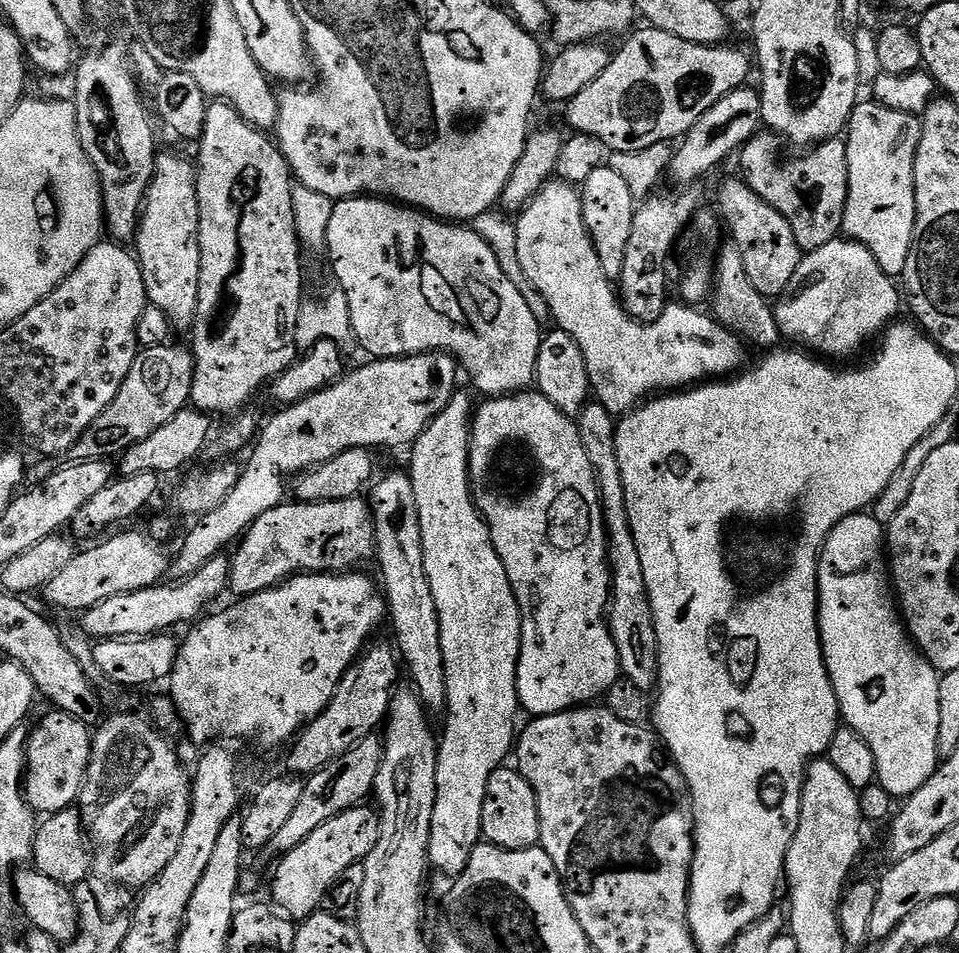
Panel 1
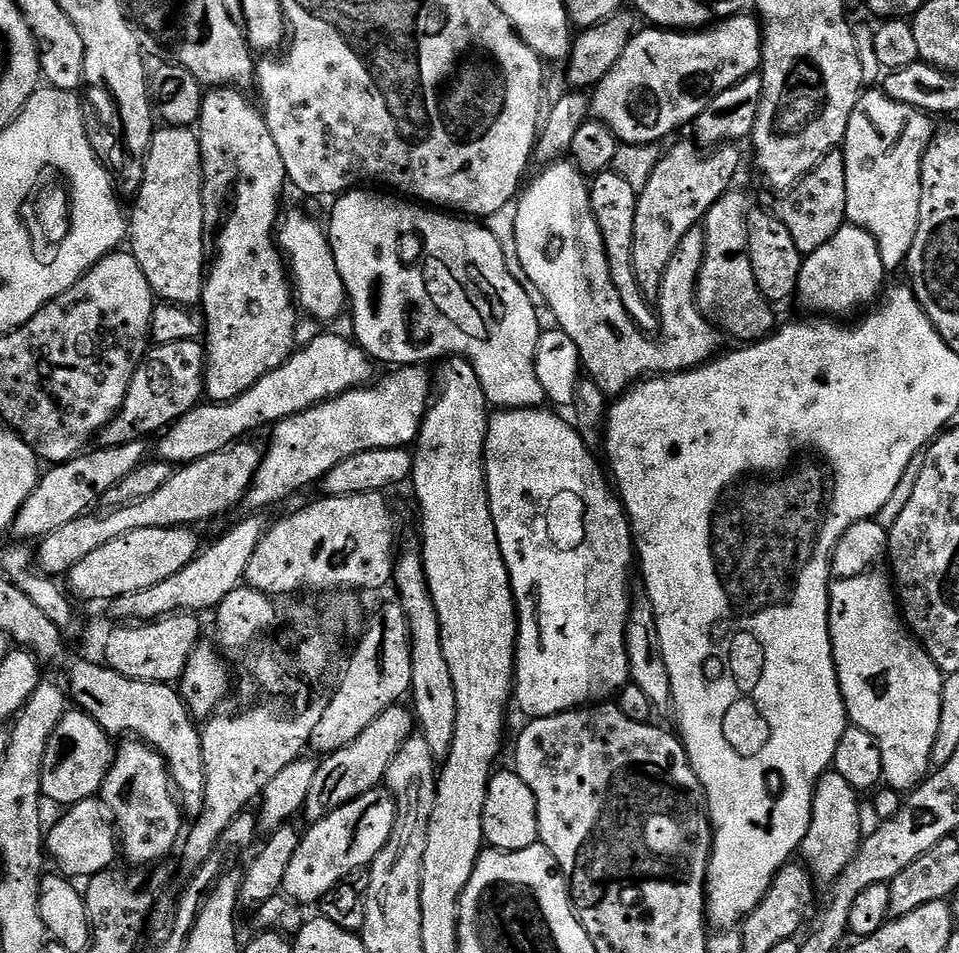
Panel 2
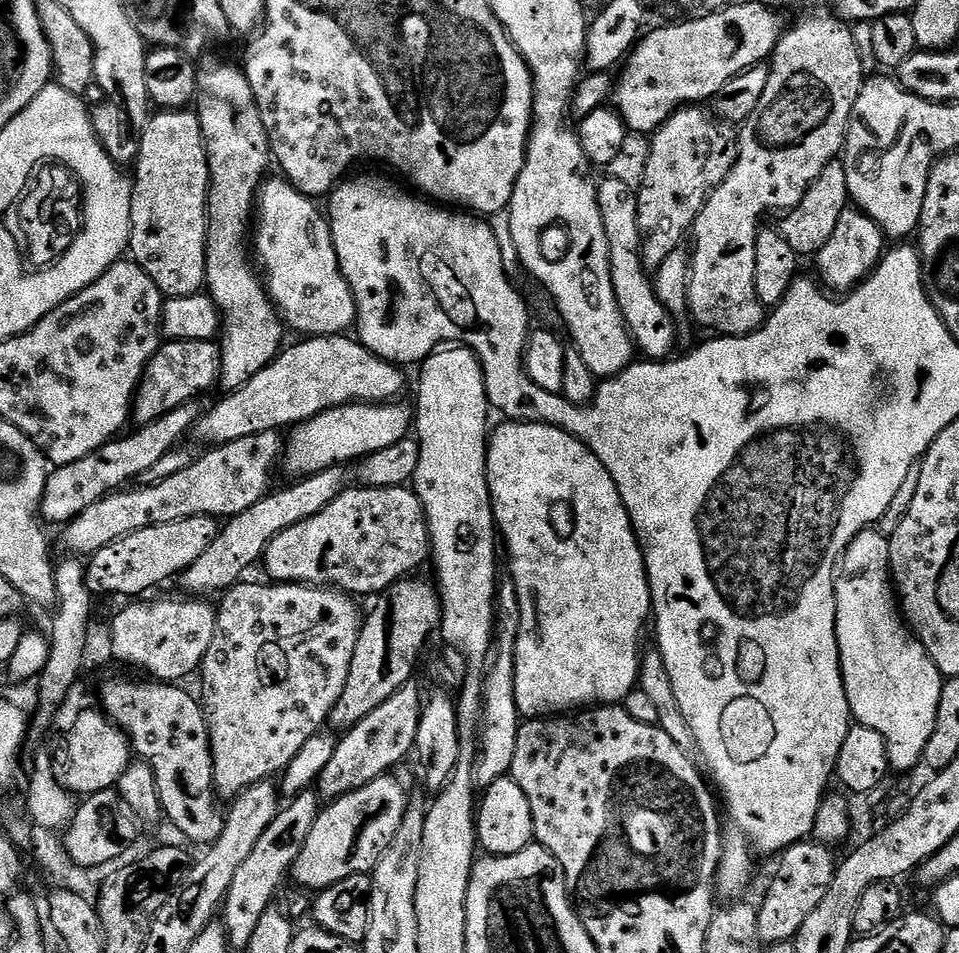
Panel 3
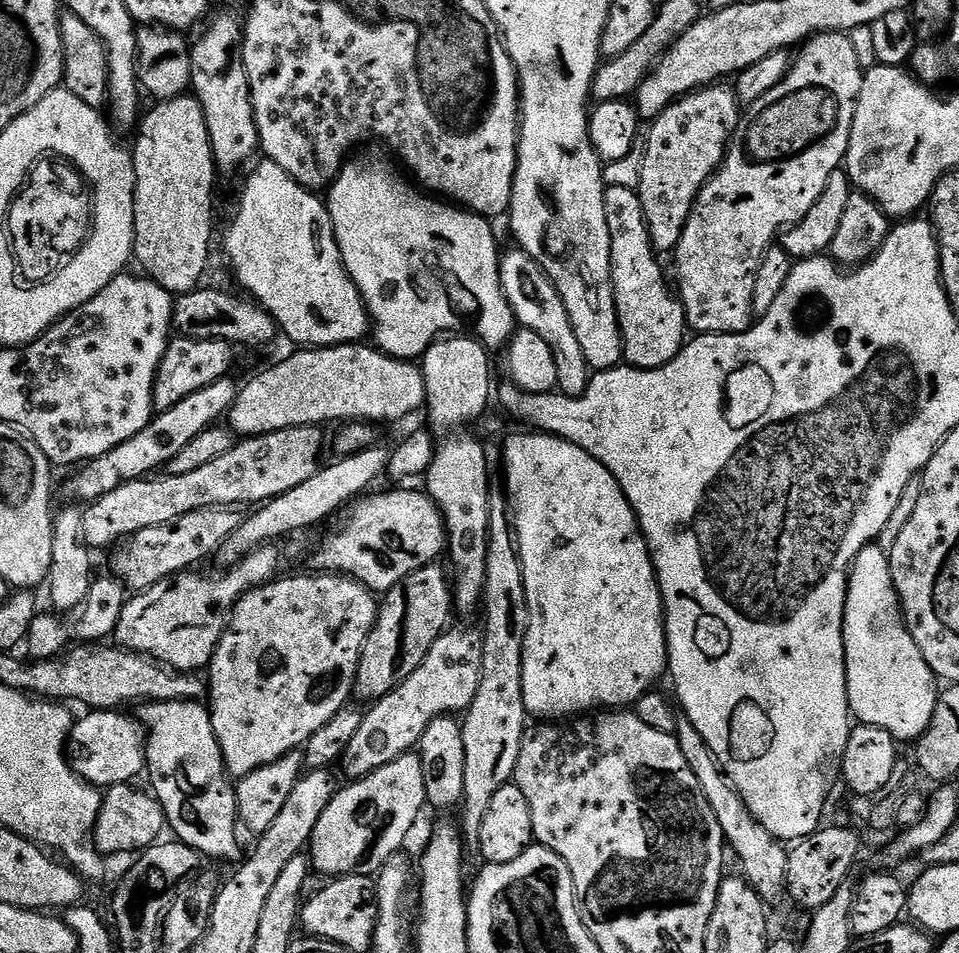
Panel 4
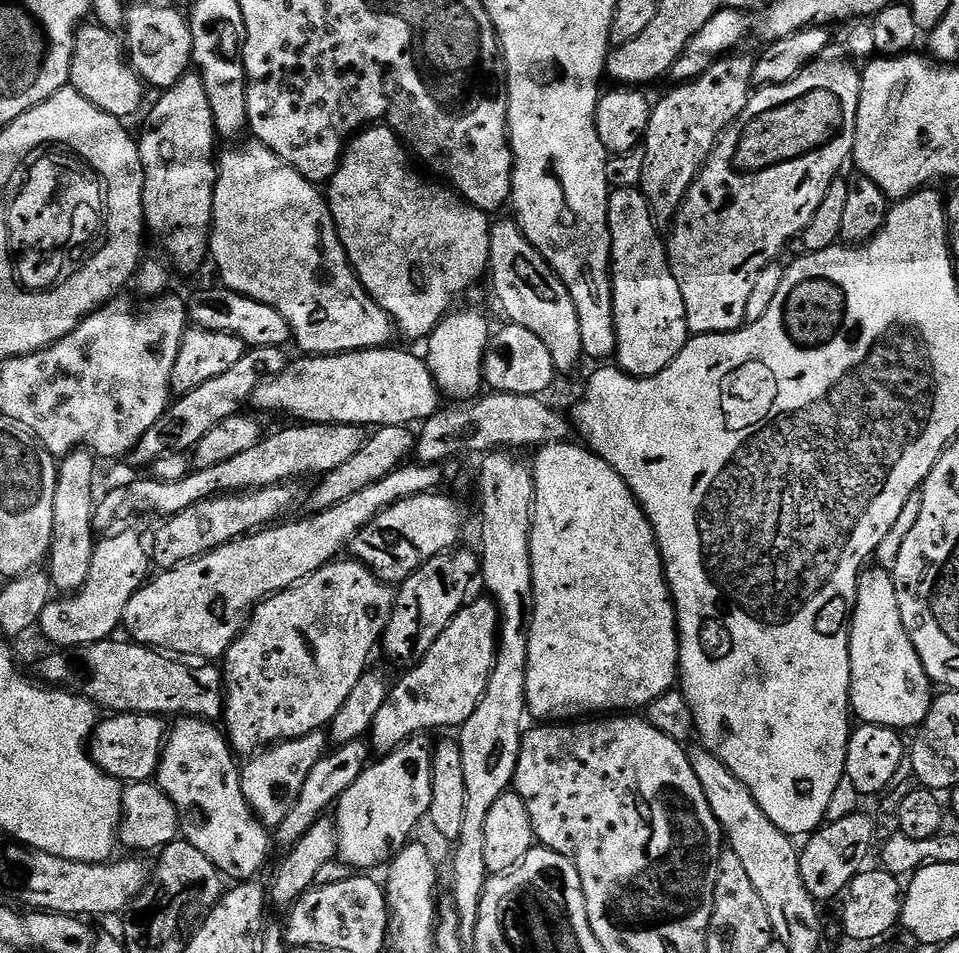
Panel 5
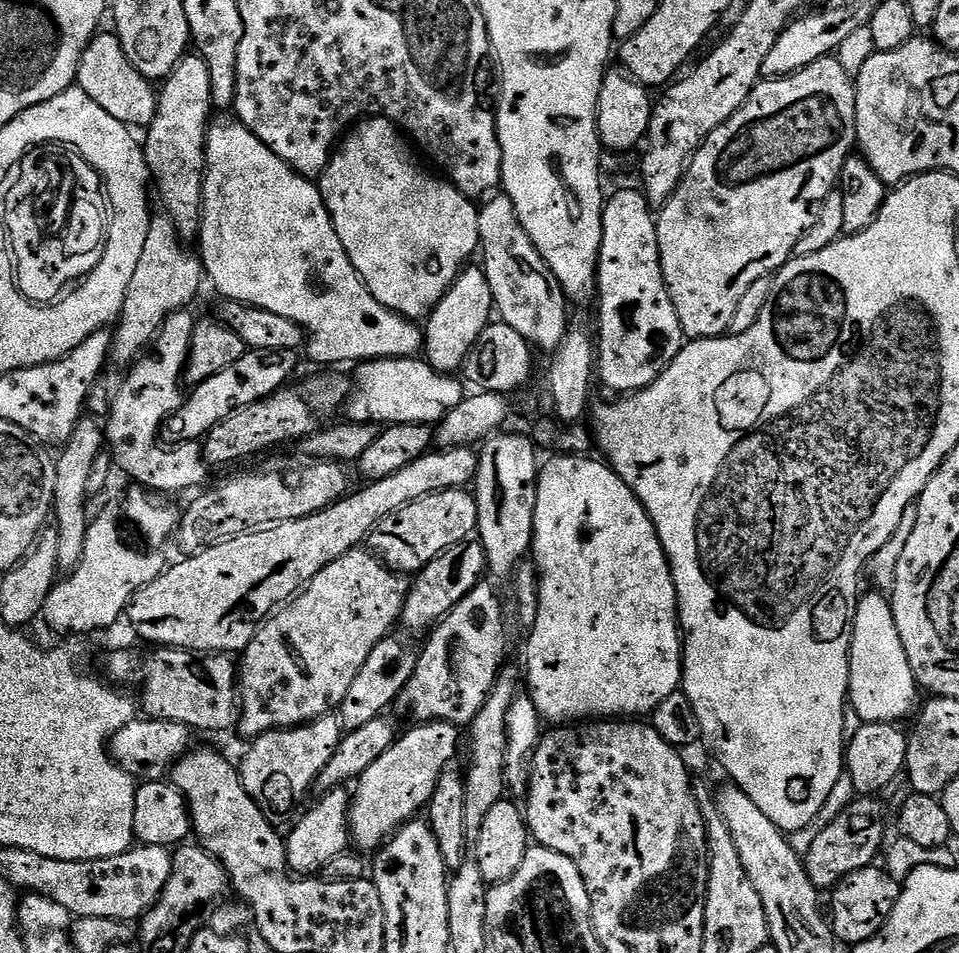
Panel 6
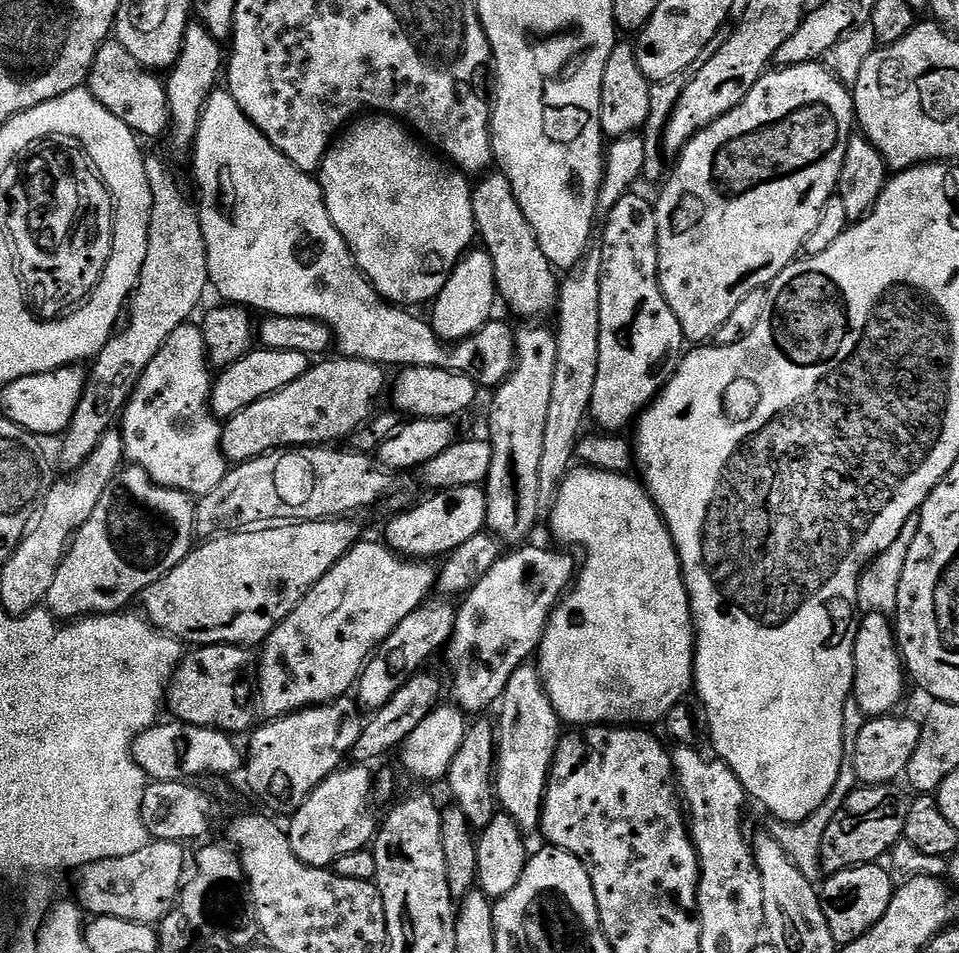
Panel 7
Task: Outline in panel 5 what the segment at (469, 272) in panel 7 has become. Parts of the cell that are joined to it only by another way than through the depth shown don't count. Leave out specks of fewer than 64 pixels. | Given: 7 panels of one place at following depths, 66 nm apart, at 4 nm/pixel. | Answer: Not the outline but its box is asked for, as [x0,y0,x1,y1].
[427,308,489,402]

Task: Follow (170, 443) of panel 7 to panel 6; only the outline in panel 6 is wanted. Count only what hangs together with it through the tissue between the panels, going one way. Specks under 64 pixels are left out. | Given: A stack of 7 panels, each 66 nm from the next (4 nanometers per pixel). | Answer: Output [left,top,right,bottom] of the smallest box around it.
[106,310,210,494]

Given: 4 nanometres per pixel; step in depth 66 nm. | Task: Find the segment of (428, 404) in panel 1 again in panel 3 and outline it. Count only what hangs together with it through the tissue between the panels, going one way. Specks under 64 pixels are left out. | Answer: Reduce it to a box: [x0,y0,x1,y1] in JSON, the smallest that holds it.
[282,402,414,478]

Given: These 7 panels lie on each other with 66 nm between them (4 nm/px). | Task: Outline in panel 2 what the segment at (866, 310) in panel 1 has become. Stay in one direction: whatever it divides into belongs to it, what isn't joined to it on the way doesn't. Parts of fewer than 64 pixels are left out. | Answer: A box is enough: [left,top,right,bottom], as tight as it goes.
[796,222,886,318]

